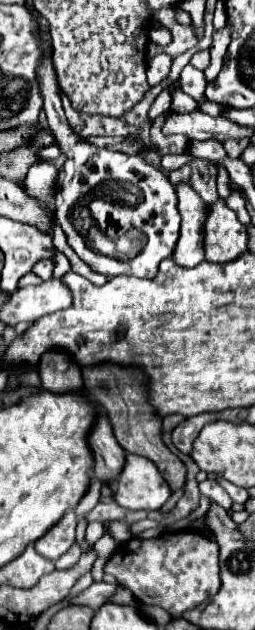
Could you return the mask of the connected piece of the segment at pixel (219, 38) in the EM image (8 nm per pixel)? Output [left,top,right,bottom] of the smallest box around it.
[204,21,230,81]

